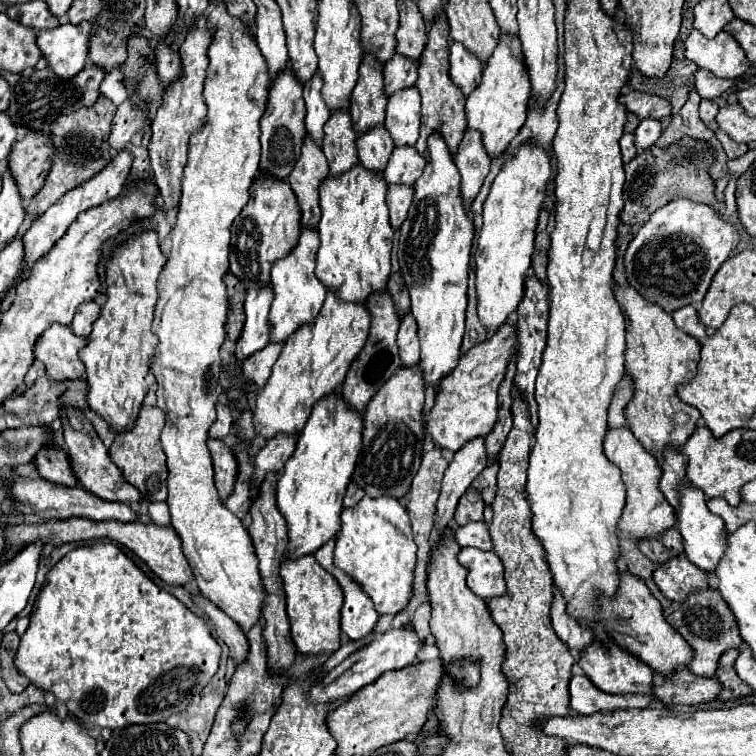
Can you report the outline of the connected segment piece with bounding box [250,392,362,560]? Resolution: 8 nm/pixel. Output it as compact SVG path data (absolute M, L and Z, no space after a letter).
M334 392L312 408L298 440L296 436L278 436L278 440L270 440L270 444L266 444L254 458L254 472L250 480L252 498L258 494L258 488L268 472L282 472L276 482L276 504L286 518L290 538L288 554L292 554L288 556L290 560L314 554L328 540L336 538L340 530L340 512L344 508L342 496L354 472L358 448L362 448L362 414L352 412L342 396Z

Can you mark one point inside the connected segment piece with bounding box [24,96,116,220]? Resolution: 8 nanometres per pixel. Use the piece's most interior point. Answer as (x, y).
(80, 149)

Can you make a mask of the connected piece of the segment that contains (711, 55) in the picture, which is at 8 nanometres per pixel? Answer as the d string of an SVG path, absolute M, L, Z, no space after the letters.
M692 30L686 38L686 58L718 78L736 78L750 68L750 60L744 50L726 32L720 32L710 40L698 30Z

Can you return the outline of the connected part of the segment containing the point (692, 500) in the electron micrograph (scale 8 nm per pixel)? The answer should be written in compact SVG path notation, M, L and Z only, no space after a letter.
M684 482L680 484L678 488L678 494L680 494L680 508L678 508L678 528L680 528L680 534L684 538L684 550L686 550L686 558L696 564L698 568L706 570L706 572L714 572L714 564L718 564L718 560L722 558L722 552L724 552L724 522L720 516L712 514L708 508L706 508L706 500L704 500L704 494Z

